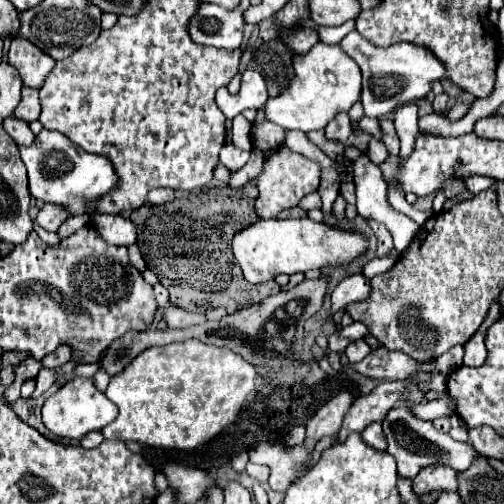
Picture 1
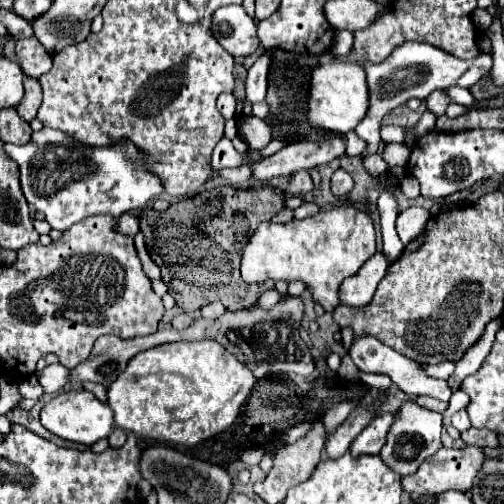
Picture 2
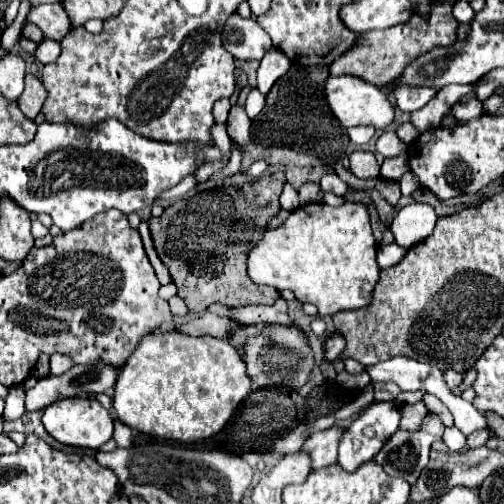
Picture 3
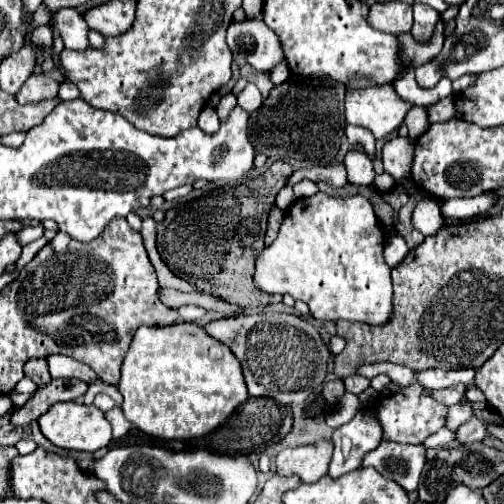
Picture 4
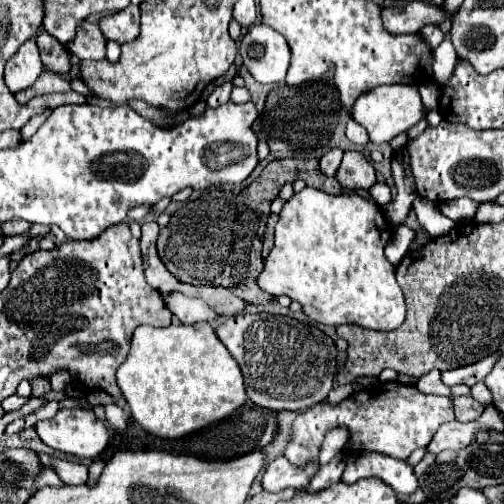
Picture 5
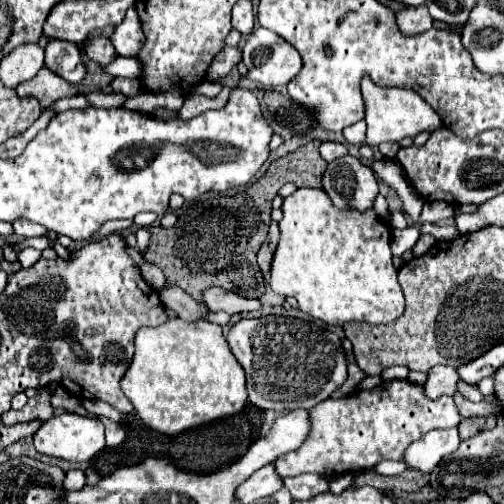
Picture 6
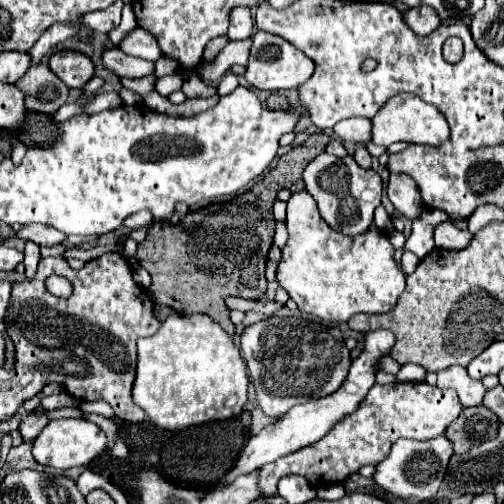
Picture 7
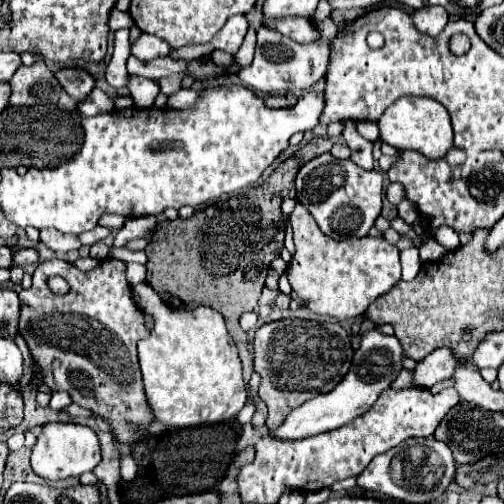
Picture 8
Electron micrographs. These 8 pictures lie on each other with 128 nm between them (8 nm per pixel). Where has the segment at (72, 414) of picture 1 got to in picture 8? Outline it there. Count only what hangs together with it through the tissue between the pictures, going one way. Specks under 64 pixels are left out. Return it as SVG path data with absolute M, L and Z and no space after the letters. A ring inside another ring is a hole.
M50 422L42 426L42 434L38 436L32 448L32 470L46 480L66 480L76 478L84 472L92 472L100 464L100 442L98 436L80 424L64 424Z

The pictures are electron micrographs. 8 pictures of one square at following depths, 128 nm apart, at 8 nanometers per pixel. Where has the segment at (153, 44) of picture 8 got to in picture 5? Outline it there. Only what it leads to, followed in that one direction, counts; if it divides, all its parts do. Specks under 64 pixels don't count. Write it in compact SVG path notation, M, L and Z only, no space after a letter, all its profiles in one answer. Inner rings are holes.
M130 4L128 8L106 16L100 22L100 30L108 40L114 40L118 44L128 44L140 36L140 10L138 6Z

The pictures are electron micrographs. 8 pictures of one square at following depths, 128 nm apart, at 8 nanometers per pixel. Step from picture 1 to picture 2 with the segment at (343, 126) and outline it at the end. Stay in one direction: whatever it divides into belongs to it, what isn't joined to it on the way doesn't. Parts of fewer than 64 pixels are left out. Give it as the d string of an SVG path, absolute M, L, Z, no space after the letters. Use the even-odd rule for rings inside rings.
M338 136L324 140L320 144L292 142L284 146L280 152L256 162L252 180L266 184L270 182L270 178L276 178L276 176L290 176L292 172L298 172L298 170L310 170L318 164L338 158L344 150L346 150L346 142Z

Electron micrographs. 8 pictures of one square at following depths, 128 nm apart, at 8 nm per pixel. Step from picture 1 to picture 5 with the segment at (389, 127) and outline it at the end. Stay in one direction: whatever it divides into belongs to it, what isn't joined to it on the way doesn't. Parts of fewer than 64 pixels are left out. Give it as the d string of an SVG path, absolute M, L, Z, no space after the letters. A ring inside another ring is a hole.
M374 184L374 188L370 188L370 196L374 198L374 202L378 204L378 206L386 206L390 200L392 200L392 196L390 196L390 188L386 186L386 184Z

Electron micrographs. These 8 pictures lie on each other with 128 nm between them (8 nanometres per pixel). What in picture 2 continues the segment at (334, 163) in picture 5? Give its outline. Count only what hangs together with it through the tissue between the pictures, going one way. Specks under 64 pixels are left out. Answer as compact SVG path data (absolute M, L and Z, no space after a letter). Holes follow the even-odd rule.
M338 168L338 170L334 172L332 180L330 180L332 194L334 194L334 196L342 196L342 192L344 192L344 190L352 190L352 186L354 186L354 180L352 180L352 176L350 176L346 170Z

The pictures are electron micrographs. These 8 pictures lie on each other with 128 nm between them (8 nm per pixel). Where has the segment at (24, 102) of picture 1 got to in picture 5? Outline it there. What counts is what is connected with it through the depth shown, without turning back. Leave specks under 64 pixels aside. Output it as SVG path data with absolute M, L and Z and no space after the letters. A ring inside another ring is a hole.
M44 70L44 72L40 74L40 78L38 78L30 88L22 90L20 94L16 94L16 100L18 100L20 104L24 104L24 102L28 102L28 100L34 98L34 96L52 94L52 92L70 92L70 90L72 90L72 88L70 88L70 82L68 82L66 78L62 78L62 76L54 74L54 72Z

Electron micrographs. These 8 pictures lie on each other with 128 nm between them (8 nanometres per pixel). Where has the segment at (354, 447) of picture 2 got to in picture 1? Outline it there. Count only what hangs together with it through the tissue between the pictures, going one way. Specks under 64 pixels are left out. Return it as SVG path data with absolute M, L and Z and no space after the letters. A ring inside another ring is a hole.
M370 424L364 432L362 432L362 440L368 444L368 446L372 446L372 448L376 448L376 450L386 450L386 438L384 438L384 434L382 434L382 424Z

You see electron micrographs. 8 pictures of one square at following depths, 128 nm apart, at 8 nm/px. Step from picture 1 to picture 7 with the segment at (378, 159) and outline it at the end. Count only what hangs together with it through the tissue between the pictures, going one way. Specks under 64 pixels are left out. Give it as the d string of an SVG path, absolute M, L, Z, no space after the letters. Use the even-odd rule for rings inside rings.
M322 152L306 166L302 178L304 190L316 200L318 212L330 228L356 236L372 226L374 210L380 204L382 196L382 178L374 170L360 168L352 156L338 158Z

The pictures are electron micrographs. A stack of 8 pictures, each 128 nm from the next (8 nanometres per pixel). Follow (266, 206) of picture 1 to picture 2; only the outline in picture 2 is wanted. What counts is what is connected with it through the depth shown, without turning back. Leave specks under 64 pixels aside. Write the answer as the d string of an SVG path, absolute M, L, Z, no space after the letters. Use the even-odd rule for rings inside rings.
M306 170L302 172L296 172L292 178L290 178L290 186L288 186L288 192L284 192L284 198L290 198L290 196L300 196L300 194L306 194L312 190L312 180L308 176Z

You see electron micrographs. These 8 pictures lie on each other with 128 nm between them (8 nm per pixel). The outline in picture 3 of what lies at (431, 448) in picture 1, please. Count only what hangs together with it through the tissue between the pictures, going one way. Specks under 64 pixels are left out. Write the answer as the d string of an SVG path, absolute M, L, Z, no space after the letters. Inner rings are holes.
M430 414L424 418L424 424L416 432L398 430L388 444L374 456L374 462L378 462L388 476L402 478L408 484L414 484L428 464L430 446L434 440L442 438L444 424L436 414Z

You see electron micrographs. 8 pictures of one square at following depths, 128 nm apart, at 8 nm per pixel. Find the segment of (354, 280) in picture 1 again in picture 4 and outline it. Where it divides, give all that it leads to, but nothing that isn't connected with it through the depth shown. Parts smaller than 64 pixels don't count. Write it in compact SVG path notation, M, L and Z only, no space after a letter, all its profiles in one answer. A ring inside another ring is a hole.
M394 234L394 236L388 240L386 248L384 248L384 258L386 258L386 262L394 268L396 264L400 264L400 262L404 260L406 254L408 254L406 240L404 240L400 234Z

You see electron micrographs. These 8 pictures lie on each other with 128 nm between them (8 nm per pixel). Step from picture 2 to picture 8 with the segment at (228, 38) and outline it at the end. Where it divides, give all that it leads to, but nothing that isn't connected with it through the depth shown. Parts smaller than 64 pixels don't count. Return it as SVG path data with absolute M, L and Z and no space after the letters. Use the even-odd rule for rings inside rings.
M330 18L320 22L318 30L320 30L320 40L300 44L300 42L294 42L292 38L282 36L276 30L260 28L254 62L248 68L242 68L238 78L246 86L256 88L258 92L266 92L266 94L290 94L296 90L312 88L320 78L326 76L328 60L330 60L330 46L332 46L332 40L338 32L336 24Z

